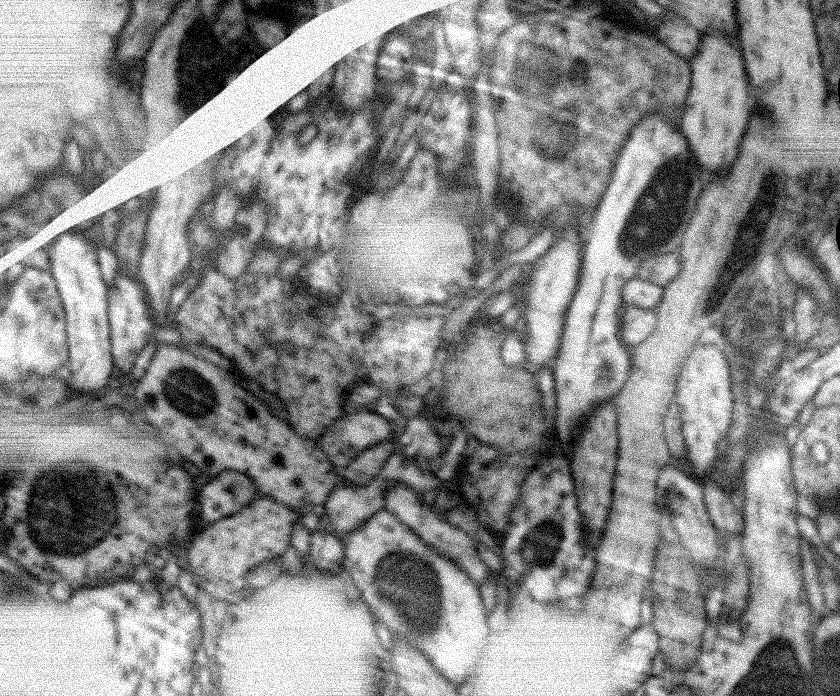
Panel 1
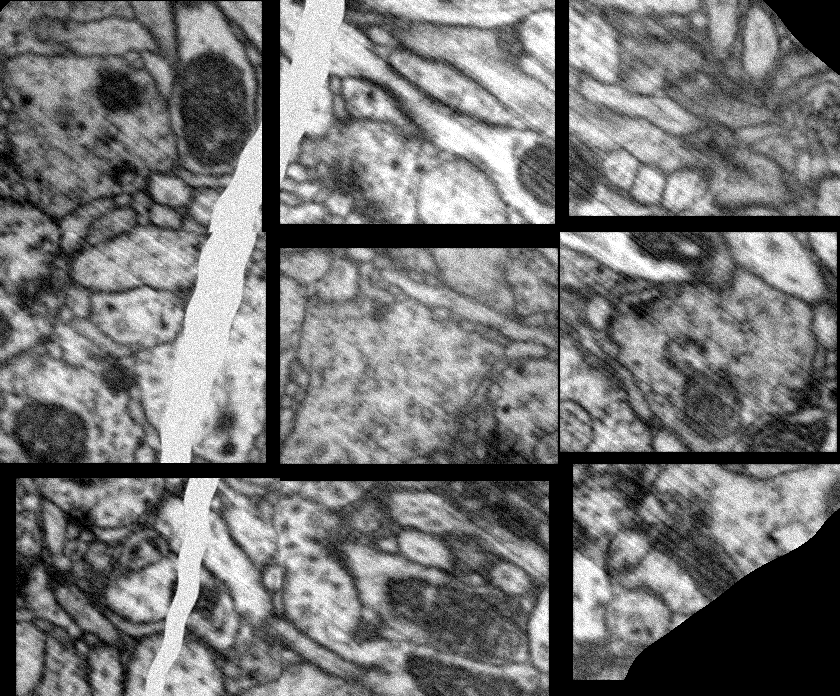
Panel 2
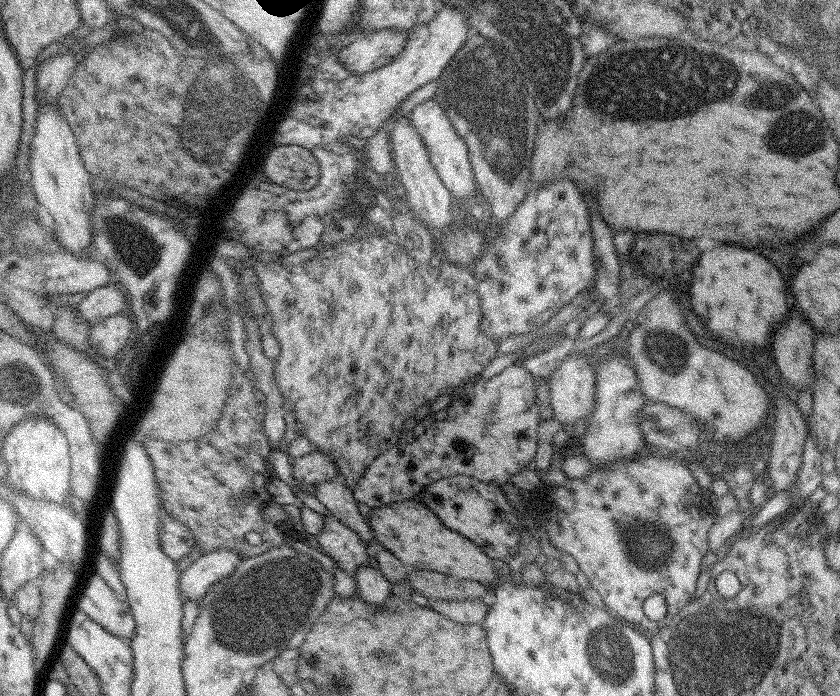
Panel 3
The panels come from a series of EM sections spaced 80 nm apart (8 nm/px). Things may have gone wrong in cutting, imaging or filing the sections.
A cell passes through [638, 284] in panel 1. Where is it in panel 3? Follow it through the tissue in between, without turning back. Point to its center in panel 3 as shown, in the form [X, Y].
[103, 303]

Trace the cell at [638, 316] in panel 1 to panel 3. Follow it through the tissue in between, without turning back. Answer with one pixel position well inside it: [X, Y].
[109, 336]

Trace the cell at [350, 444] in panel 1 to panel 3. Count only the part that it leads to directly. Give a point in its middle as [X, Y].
[311, 470]

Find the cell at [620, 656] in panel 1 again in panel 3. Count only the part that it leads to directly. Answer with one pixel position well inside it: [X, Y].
[110, 657]

